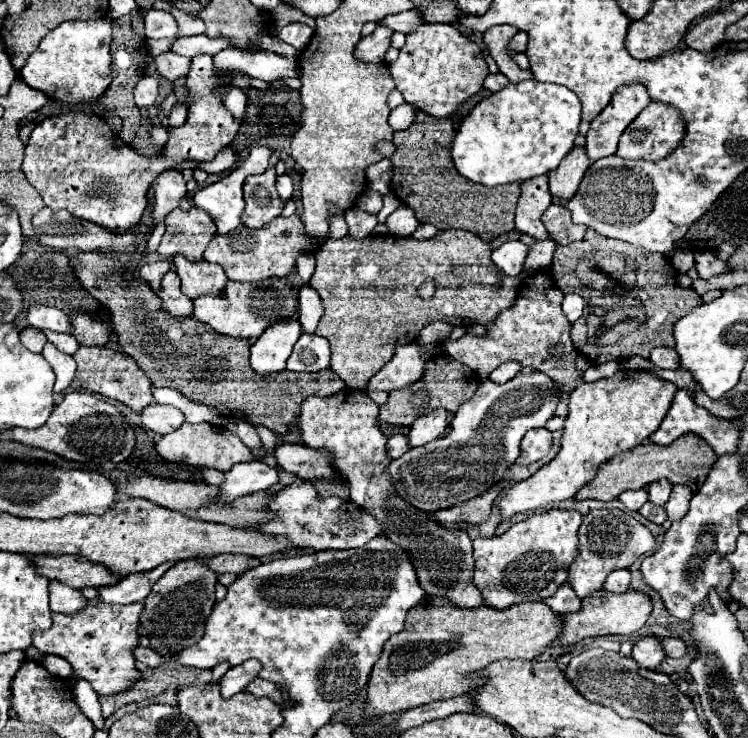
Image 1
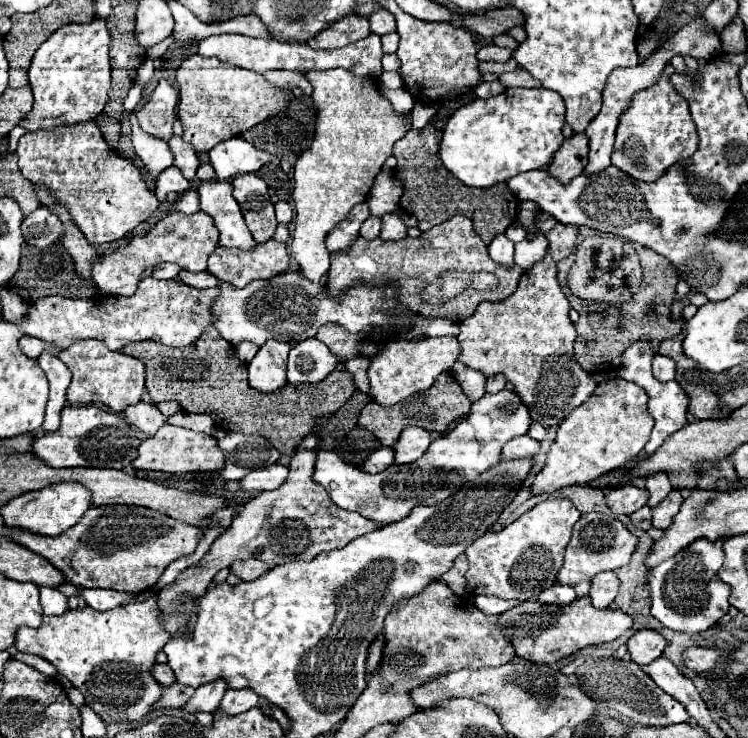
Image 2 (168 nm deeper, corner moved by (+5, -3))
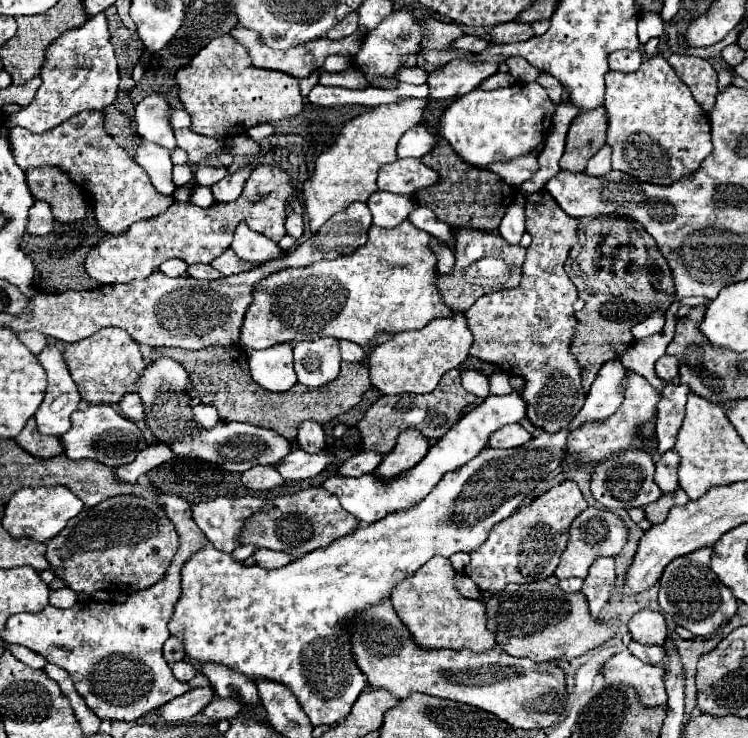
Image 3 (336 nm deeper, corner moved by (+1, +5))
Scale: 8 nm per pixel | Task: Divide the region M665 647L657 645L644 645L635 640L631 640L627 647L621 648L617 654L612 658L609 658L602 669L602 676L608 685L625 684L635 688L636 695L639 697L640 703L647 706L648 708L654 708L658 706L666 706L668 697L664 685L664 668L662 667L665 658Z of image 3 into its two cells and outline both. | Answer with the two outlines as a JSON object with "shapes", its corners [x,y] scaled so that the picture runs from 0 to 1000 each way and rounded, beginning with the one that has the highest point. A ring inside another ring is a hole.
{"shapes":[[[[844,867],[836,877],[846,889],[850,889],[860,898],[885,901],[889,892],[889,877],[878,874],[861,874],[849,867]]],[[[834,877],[805,907],[813,928],[842,928],[849,932],[856,953],[866,959],[892,955],[888,913],[885,901],[860,898]]]]}

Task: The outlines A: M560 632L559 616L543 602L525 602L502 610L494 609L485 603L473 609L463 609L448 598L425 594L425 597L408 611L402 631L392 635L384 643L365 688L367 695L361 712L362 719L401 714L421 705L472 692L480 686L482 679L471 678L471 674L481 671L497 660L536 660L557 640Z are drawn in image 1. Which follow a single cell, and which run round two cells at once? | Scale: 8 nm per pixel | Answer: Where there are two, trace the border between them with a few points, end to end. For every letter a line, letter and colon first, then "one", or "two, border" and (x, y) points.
A: one

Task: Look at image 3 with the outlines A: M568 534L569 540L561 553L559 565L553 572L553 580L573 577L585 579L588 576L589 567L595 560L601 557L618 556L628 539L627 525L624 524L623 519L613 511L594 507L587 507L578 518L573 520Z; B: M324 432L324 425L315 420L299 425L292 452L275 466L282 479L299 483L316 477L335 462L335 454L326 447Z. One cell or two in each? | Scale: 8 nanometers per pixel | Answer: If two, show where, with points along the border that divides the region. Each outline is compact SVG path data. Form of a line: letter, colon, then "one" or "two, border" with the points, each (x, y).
A: one
B: two, border (295, 446), (297, 445), (302, 450), (310, 453), (326, 448)

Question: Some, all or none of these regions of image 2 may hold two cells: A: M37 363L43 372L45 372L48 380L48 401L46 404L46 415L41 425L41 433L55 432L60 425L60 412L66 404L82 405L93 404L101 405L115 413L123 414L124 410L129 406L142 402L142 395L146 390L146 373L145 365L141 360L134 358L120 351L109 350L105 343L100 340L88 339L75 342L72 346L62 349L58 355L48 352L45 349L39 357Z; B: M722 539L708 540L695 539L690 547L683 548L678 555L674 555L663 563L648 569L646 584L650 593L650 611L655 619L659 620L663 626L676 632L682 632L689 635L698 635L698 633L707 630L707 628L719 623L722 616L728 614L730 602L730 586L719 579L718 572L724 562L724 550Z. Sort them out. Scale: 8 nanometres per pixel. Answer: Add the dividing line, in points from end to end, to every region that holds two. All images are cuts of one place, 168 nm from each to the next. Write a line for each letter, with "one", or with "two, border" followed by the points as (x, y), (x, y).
A: two, border (58, 355), (58, 358), (71, 374), (71, 379), (65, 391), (68, 403)
B: one

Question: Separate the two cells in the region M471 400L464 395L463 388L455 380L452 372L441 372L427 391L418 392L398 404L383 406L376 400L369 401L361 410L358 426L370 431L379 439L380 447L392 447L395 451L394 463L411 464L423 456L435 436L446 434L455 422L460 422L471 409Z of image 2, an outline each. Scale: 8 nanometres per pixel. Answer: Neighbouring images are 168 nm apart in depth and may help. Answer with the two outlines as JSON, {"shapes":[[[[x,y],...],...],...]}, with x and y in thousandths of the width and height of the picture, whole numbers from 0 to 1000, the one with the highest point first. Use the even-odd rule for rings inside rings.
{"shapes":[[[[598,501],[584,509],[571,530],[549,535],[532,547],[512,550],[503,546],[503,542],[493,543],[480,561],[479,577],[491,581],[507,595],[508,606],[525,606],[536,585],[551,576],[568,580],[584,591],[596,588],[610,576],[608,572],[615,572],[615,568],[624,564],[630,550],[630,542],[620,535],[619,526],[608,515],[604,504]]],[[[555,576],[540,581],[524,606],[528,611],[527,627],[532,630],[555,626],[566,618],[582,591],[580,587],[568,583],[568,580]]]]}

